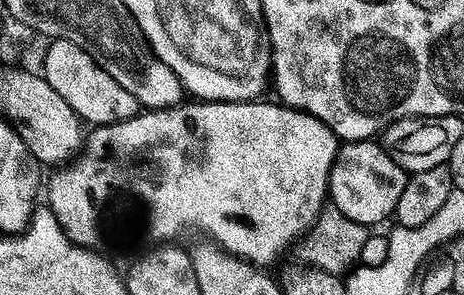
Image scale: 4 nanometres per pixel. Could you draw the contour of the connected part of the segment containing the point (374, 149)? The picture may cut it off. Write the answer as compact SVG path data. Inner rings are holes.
M373 139L351 140L338 149L330 171L329 199L352 222L375 226L381 220L390 220L400 193L404 190L408 173L396 163L381 143Z

